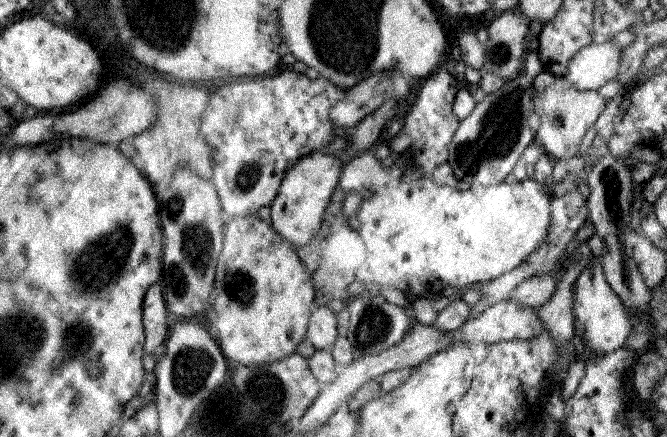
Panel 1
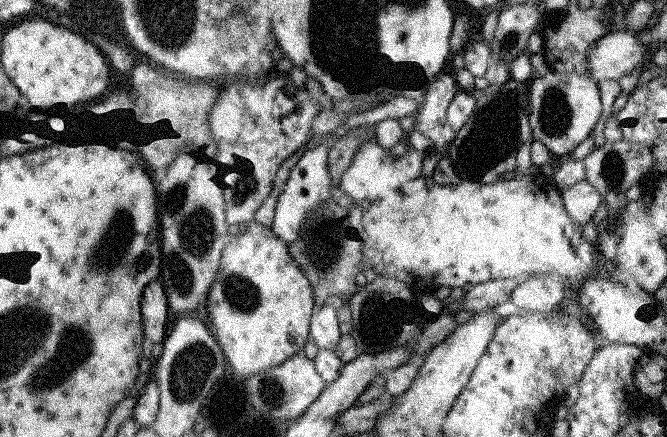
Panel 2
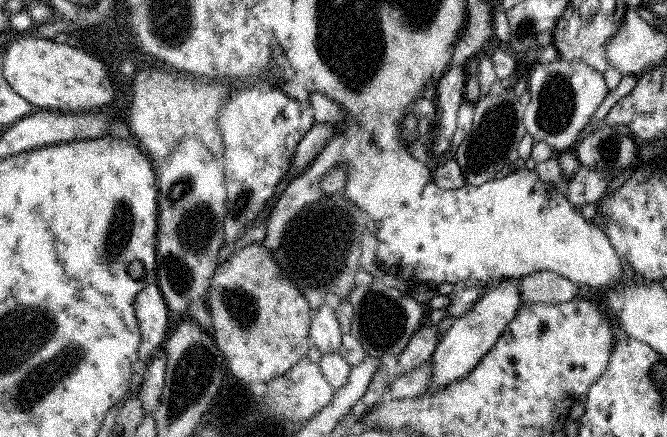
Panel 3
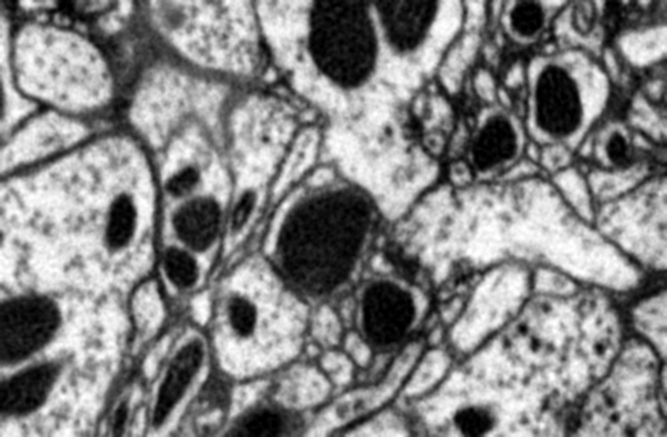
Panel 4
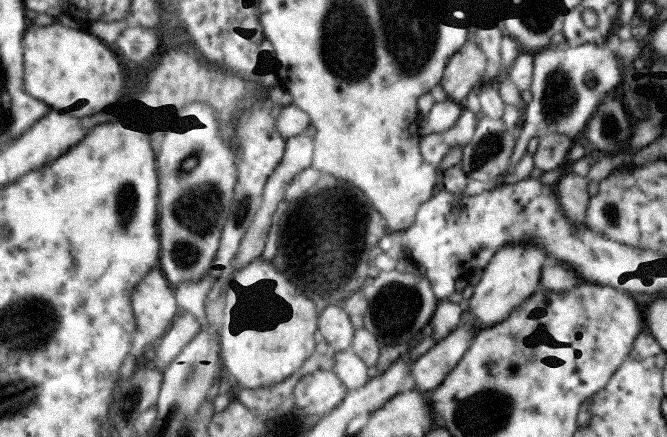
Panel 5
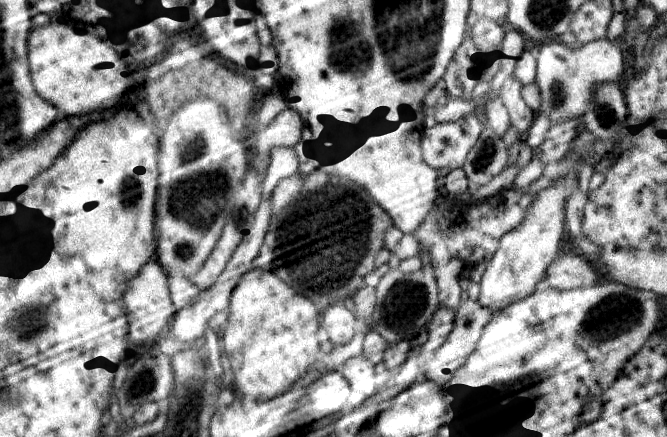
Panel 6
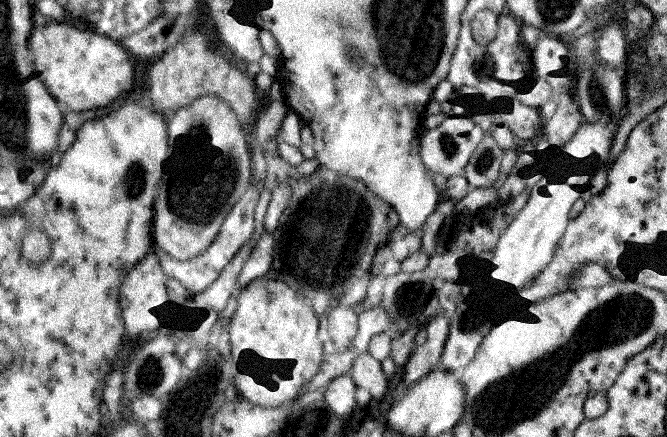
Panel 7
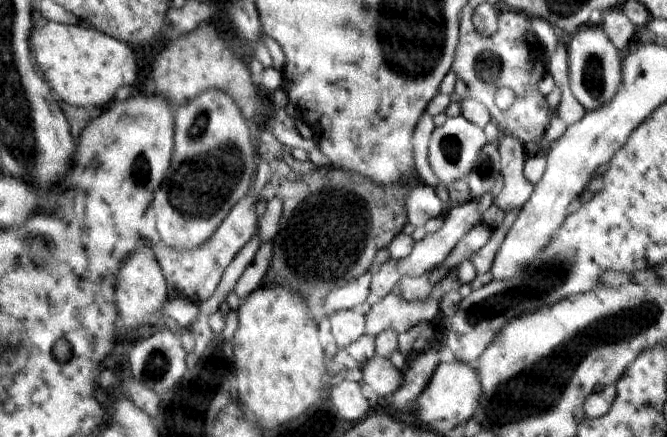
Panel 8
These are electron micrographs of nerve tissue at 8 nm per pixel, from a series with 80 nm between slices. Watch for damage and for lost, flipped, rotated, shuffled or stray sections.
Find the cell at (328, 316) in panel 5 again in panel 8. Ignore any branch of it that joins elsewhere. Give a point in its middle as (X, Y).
(348, 326)

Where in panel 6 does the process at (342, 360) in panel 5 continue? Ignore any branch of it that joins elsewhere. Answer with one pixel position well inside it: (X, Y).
(361, 373)

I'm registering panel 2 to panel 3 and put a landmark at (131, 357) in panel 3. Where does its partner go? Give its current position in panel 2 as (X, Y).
(132, 355)

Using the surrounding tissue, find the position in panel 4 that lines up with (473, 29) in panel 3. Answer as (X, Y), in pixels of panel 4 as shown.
(464, 28)

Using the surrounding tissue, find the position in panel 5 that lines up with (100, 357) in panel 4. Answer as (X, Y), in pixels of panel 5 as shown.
(104, 359)

